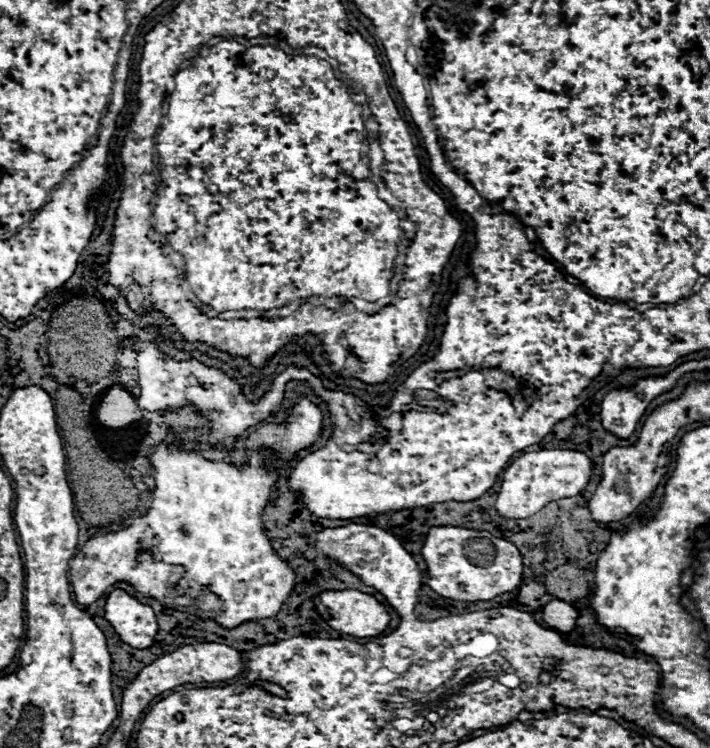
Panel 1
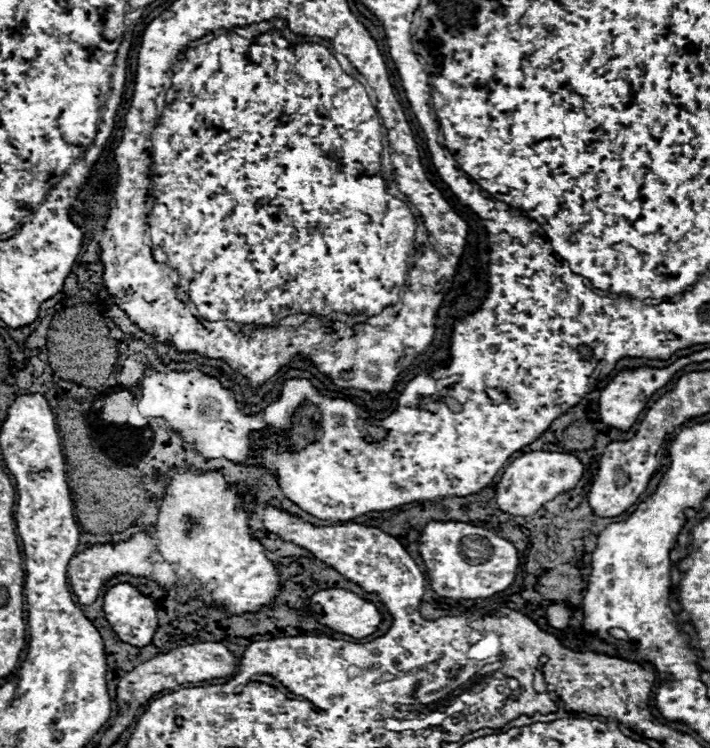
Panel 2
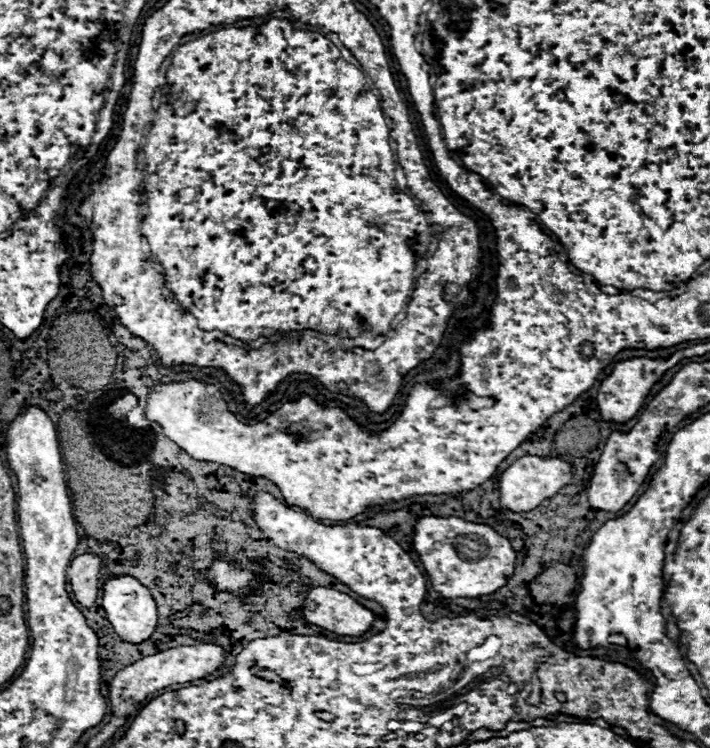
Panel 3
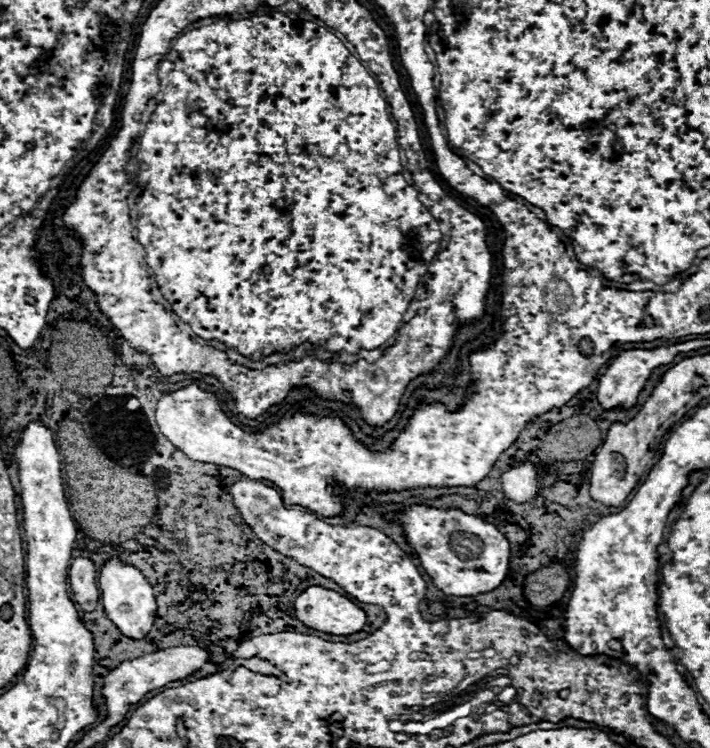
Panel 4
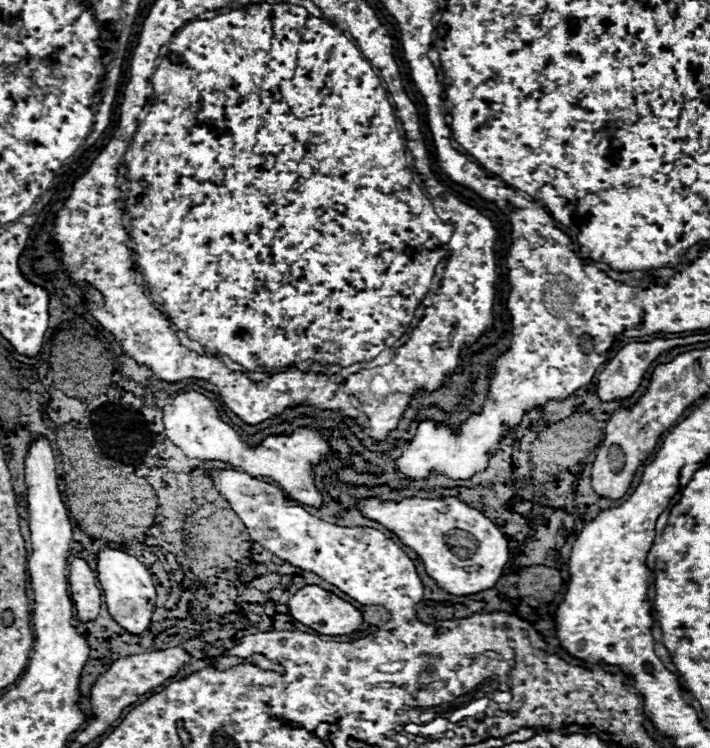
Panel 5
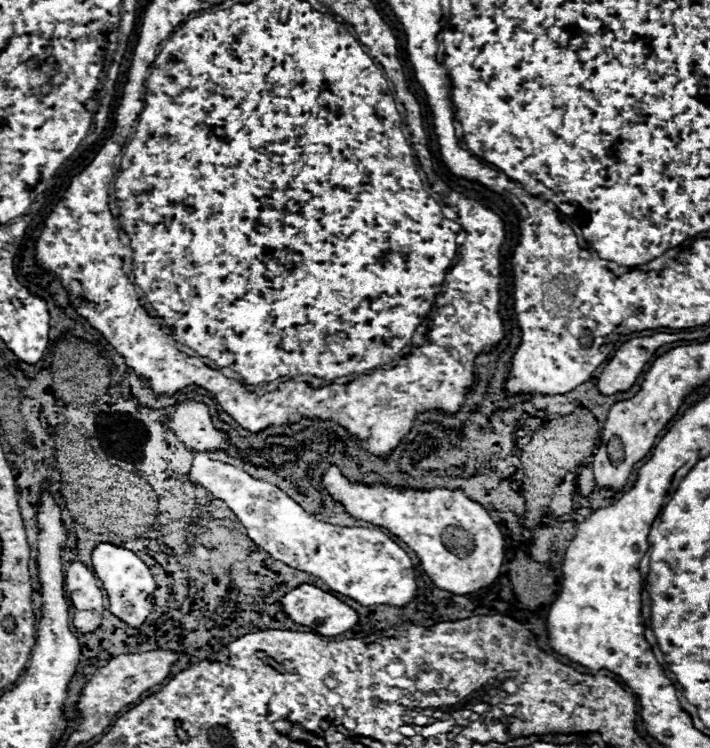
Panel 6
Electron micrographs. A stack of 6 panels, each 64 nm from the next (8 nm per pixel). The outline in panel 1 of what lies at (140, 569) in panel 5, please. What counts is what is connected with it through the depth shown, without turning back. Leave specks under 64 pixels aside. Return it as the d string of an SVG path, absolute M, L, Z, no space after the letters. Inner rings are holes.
M122 588L108 594L104 618L112 624L122 642L138 650L152 646L158 632L154 610Z

